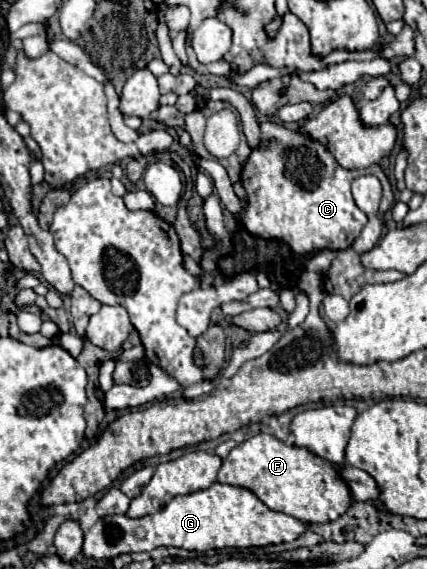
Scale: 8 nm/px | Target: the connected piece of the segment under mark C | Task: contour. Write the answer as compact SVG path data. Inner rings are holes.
M266 121L262 123L260 147L250 153L242 169L242 185L248 191L244 227L262 239L282 239L296 253L346 249L354 243L368 221L368 217L356 207L350 193L350 183L360 175L374 175L380 179L380 215L384 215L394 205L394 195L388 177L378 165L348 171L340 167L330 151L318 141L302 135L300 131L290 131L282 125Z

